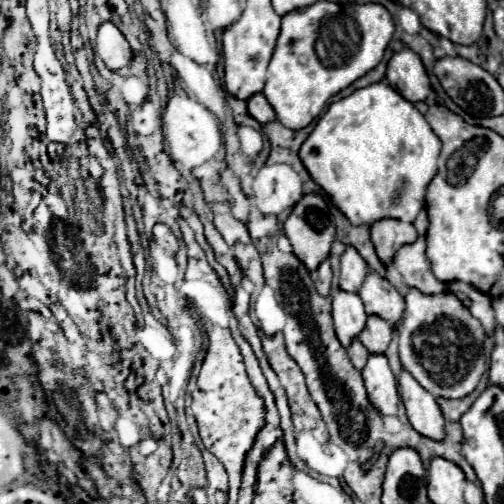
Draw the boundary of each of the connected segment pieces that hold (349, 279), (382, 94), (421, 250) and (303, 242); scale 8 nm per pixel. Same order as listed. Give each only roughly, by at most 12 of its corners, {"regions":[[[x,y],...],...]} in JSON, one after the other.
{"regions":[[[354,246],[340,258],[340,288],[358,292],[366,262]],[[382,80],[300,148],[352,224],[414,222],[440,140]],[[426,238],[402,246],[392,264],[424,294],[446,286],[432,274]],[[304,194],[284,222],[294,254],[316,270],[336,224],[330,202]]]}

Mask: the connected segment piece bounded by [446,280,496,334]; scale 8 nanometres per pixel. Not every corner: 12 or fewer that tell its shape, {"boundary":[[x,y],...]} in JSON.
{"boundary":[[464,282],[446,284],[472,300],[470,312],[482,322],[486,334],[496,328],[490,298]]}

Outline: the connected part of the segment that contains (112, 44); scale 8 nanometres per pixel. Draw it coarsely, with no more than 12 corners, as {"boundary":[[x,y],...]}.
{"boundary":[[116,24],[98,28],[96,54],[110,70],[132,62],[132,48]]}

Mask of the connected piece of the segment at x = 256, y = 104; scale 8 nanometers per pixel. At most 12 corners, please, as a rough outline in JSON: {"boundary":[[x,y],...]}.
{"boundary":[[264,94],[248,100],[250,112],[260,124],[276,120],[276,112]]}

